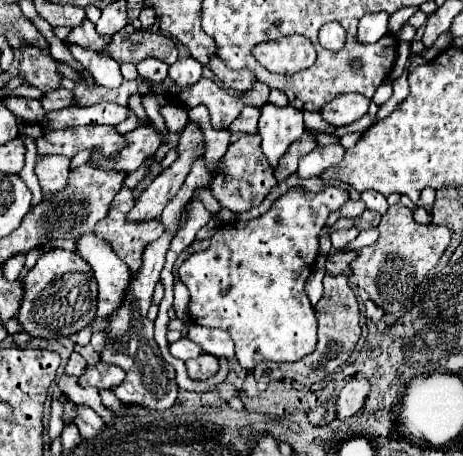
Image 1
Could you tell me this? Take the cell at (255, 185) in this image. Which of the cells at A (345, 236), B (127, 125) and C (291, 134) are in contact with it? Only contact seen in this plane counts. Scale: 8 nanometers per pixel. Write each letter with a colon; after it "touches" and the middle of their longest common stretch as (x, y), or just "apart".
A: apart
B: apart
C: touches (263, 153)

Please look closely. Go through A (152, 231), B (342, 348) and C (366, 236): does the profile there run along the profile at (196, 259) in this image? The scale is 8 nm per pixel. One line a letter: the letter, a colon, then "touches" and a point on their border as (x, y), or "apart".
A: apart
B: touches (301, 357)
C: apart

